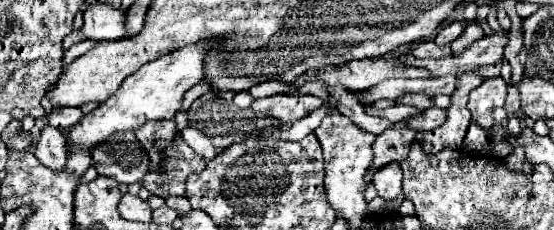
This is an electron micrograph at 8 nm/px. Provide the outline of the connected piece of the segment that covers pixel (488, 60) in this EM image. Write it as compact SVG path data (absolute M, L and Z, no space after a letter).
M511 29L489 31L483 39L465 47L465 51L461 55L451 55L451 57L435 61L435 69L431 69L431 75L467 73L481 65L497 63L503 57L503 51L509 43L509 33L511 33Z

